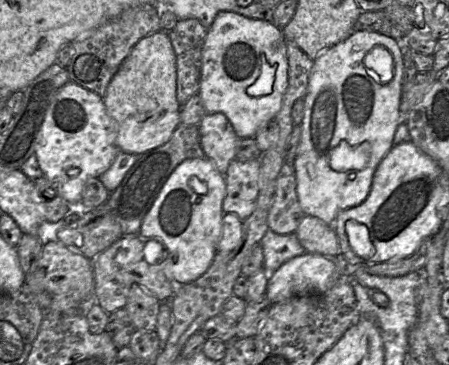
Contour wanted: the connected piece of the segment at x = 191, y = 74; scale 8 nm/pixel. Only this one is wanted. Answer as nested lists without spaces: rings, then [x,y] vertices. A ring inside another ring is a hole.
[[[196,18],[179,19],[172,30],[168,32],[176,54],[177,100],[181,106],[183,106],[192,95],[199,93],[202,48],[207,32],[208,28]]]

